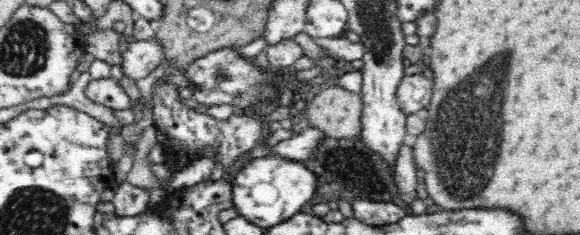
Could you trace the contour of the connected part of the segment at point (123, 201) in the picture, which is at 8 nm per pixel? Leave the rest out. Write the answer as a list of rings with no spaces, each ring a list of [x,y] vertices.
[[[127,181],[118,185],[112,199],[114,205],[113,216],[133,217],[141,212],[149,211],[148,203],[151,199],[151,190],[137,187]]]

